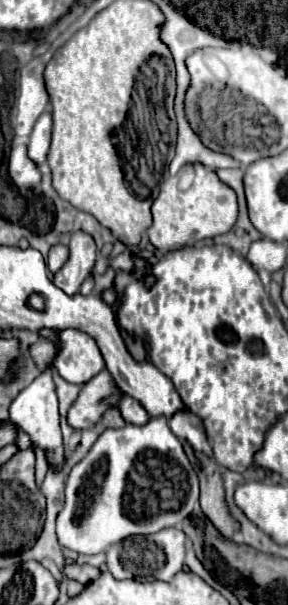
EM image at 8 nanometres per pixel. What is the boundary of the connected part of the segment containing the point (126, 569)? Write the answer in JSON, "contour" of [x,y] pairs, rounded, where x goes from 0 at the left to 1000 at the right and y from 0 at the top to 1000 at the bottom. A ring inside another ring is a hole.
{"contour":[[[587,871],[538,884],[476,884],[448,888],[406,901],[385,901],[372,911],[372,944],[399,957],[469,957],[469,960],[594,960],[615,944],[635,937],[642,921],[642,881]]]}

